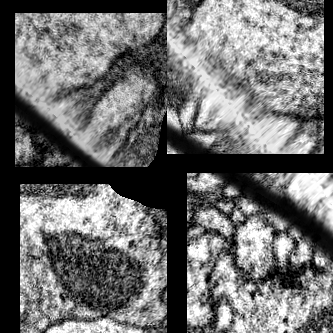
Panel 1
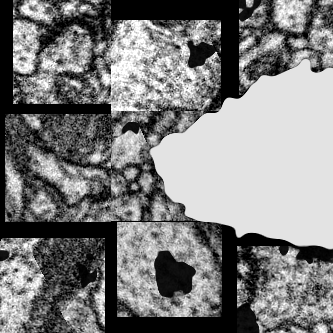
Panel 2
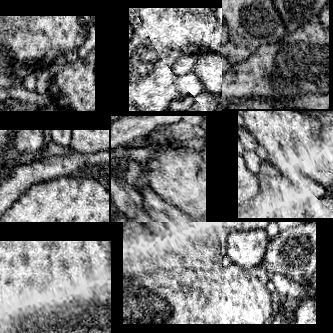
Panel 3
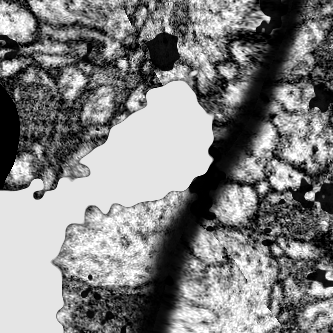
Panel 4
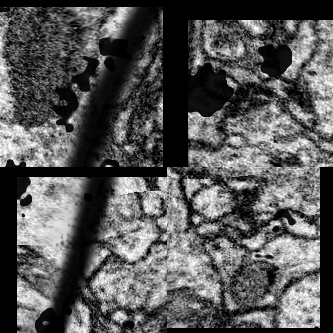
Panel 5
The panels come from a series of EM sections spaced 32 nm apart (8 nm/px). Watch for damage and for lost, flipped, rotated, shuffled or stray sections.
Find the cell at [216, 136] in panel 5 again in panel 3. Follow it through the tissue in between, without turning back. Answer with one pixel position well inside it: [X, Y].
[86, 135]

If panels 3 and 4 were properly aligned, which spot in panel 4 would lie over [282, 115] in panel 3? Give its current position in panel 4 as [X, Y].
[305, 91]

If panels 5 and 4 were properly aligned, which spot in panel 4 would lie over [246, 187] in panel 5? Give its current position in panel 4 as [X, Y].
[234, 39]

